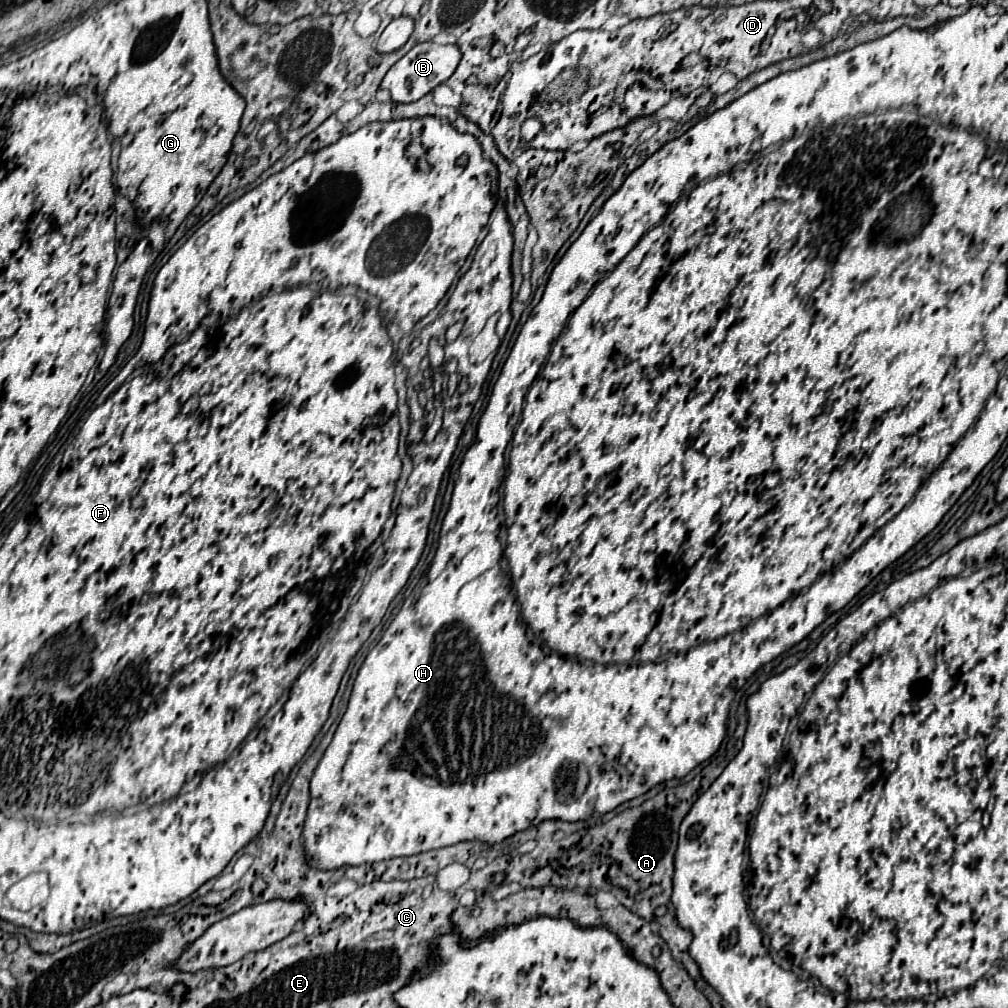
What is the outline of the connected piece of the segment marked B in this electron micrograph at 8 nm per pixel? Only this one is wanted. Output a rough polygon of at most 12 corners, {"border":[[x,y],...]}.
{"border":[[456,45],[412,47],[380,87],[412,103],[444,83],[460,63]]}

